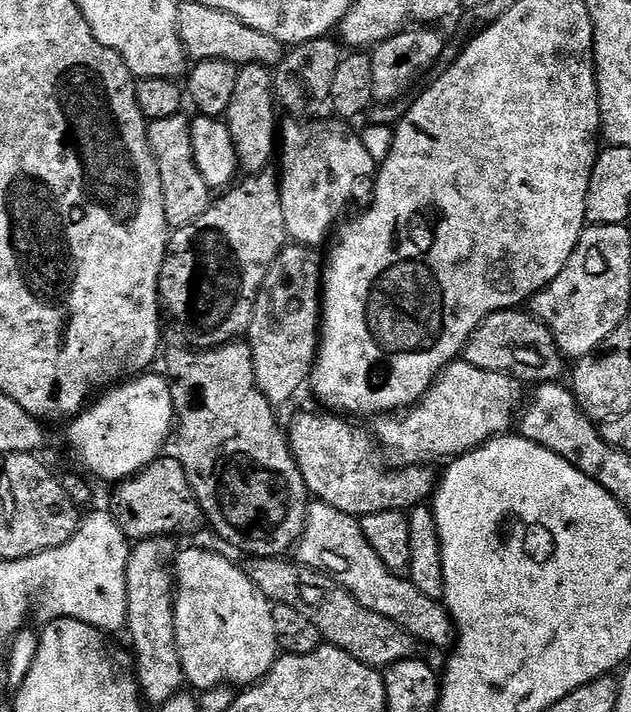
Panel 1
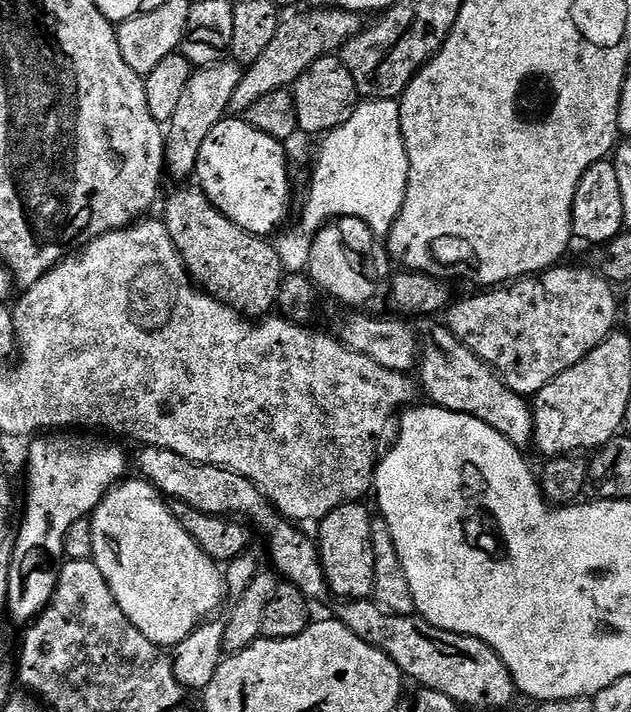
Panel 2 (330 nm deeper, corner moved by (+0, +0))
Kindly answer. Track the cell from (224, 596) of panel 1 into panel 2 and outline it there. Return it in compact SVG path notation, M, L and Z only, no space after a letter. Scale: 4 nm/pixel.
M143 478L132 479L125 479L111 488L91 514L94 534L92 560L98 570L102 570L102 578L106 578L122 614L126 614L126 618L130 618L133 626L146 634L150 642L154 642L159 648L171 650L215 613L212 611L226 597L226 580L222 575L221 565L209 558L196 545L194 538L186 534L165 497L157 492L156 487Z

